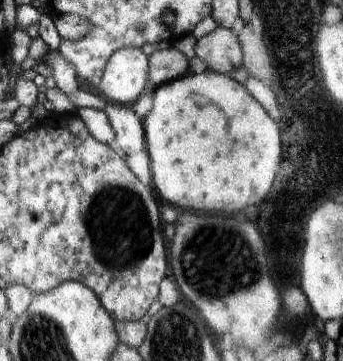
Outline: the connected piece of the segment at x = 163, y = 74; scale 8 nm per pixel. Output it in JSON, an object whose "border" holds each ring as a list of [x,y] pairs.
{"border":[[[174,47],[154,51],[148,60],[151,89],[156,89],[164,83],[169,83],[189,73],[190,59]]]}

